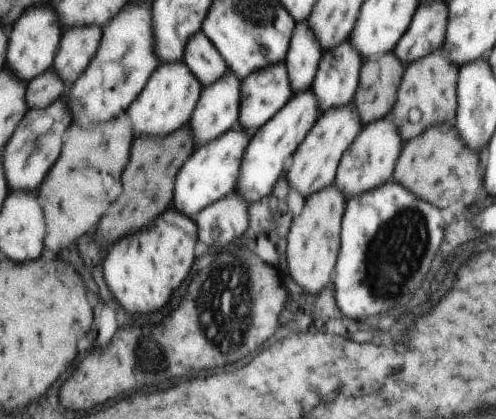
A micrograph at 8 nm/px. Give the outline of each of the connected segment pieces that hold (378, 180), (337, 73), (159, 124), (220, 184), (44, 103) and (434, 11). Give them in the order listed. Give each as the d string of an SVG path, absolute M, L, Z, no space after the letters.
M383 116L379 120L369 122L364 127L365 132L361 132L361 136L357 136L357 140L353 140L353 148L349 148L349 152L345 152L334 182L335 186L345 194L345 198L359 196L371 188L381 187L383 182L389 182L397 164L397 154L399 154L401 140L403 140L401 132L397 132L397 126L393 126L393 122Z
M348 39L337 50L323 54L313 86L322 113L352 100L362 62L363 58L353 50Z
M165 62L151 76L145 92L131 104L129 116L133 122L133 132L137 136L167 136L171 132L190 124L193 113L200 102L204 84L193 74L186 62Z
M238 123L235 128L227 134L209 142L209 144L198 146L196 151L177 176L175 187L175 198L172 206L175 206L181 214L197 220L201 214L211 204L232 194L241 176L241 166L245 162L245 152L253 140L253 131L243 128Z
M50 69L28 83L29 108L49 108L66 92L66 82L57 71Z
M427 2L419 4L419 9L412 16L412 22L409 23L408 30L401 35L399 42L393 47L393 54L401 64L409 64L423 56L429 55L429 52L436 51L442 46L445 38L445 29L448 26L448 6L446 2Z

